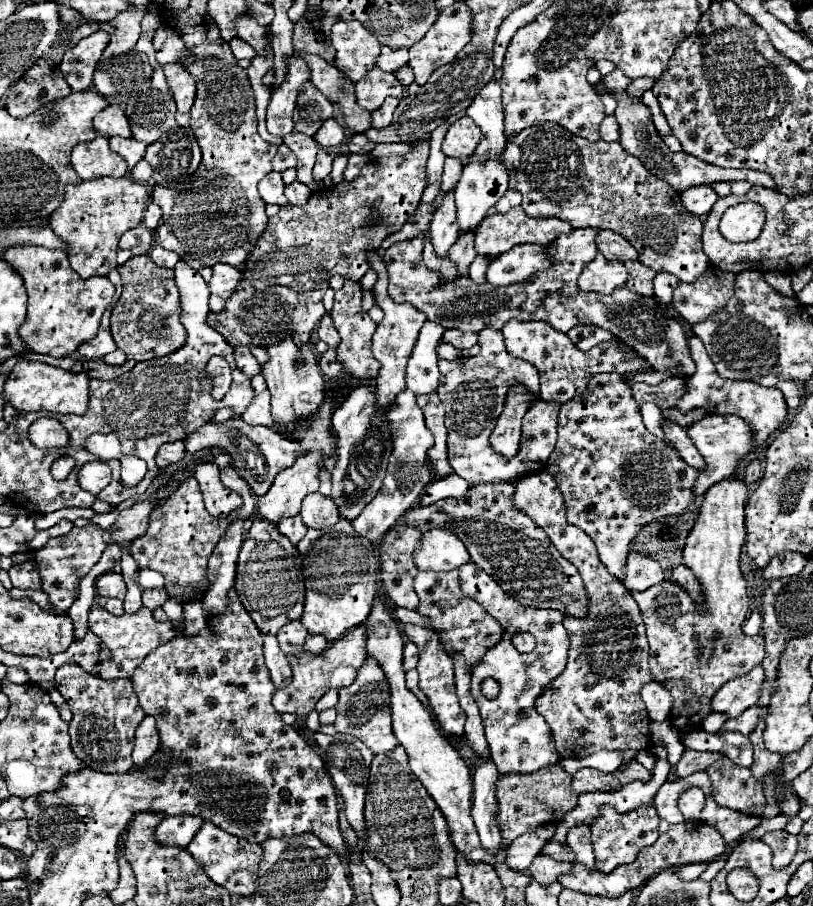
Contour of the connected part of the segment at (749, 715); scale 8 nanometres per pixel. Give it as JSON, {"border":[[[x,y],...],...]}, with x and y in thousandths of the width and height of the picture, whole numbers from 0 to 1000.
{"border":[[[925,779],[923,784],[915,784],[908,792],[898,792],[888,804],[886,808],[893,808],[893,806],[905,806],[915,812],[923,812],[927,808],[927,804],[932,801],[935,795],[940,795],[945,781],[937,781],[937,779]]]}

